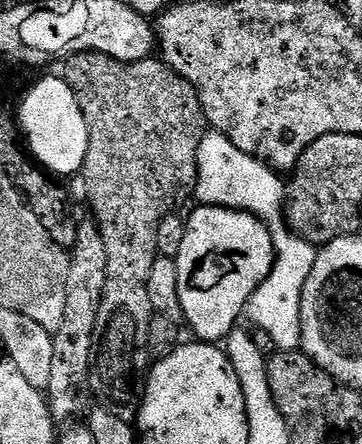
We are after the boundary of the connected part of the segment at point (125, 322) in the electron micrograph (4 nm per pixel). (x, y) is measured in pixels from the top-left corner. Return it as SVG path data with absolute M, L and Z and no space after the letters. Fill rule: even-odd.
M73 53L63 62L62 76L74 91L78 107L86 119L88 150L82 170L84 189L92 204L91 216L100 227L106 243L106 287L96 312L94 377L108 392L107 404L114 415L132 423L144 403L150 372L150 327L154 310L150 303L150 267L158 256L156 240L164 216L171 214L179 201L193 196L198 175L198 147L206 132L204 108L195 87L178 75L163 60L119 61L101 53Z

